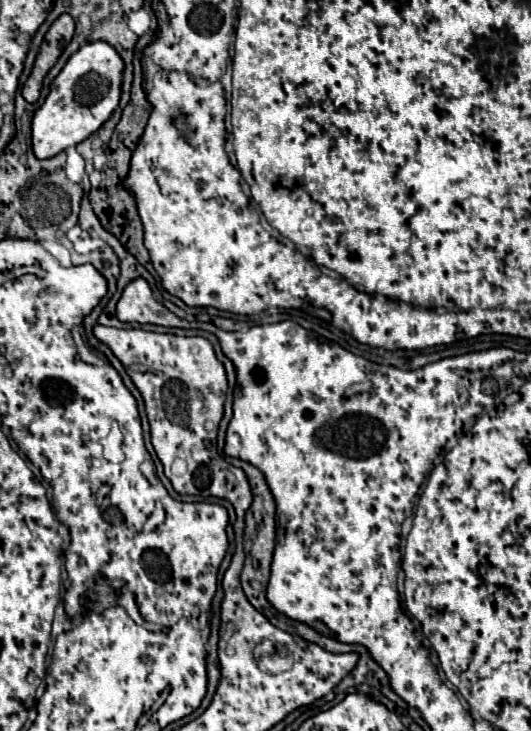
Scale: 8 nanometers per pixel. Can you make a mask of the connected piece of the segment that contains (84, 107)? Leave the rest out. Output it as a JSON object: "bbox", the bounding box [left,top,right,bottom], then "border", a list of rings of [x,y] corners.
{"bbox":[32,42,124,158],"border":[[[86,42],[70,56],[62,72],[52,80],[50,94],[32,118],[32,152],[36,158],[52,158],[94,134],[116,110],[120,100],[124,62],[106,42]]]}

